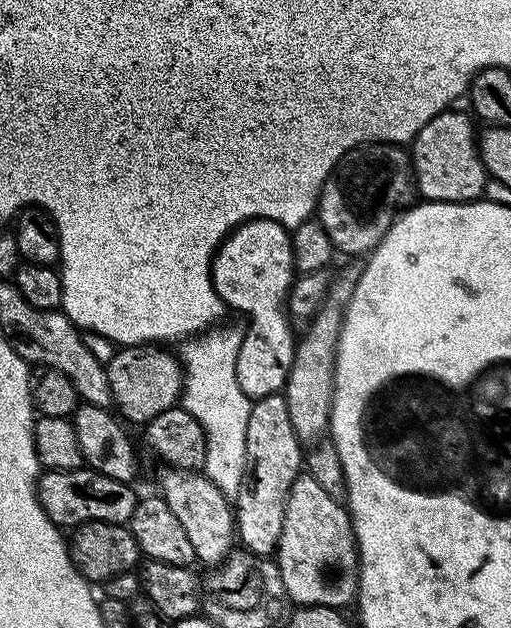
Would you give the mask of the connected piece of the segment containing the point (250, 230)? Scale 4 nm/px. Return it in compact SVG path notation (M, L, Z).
M263 217L243 221L218 246L210 267L214 290L223 306L239 309L250 320L250 329L248 325L236 359L236 383L240 383L240 391L251 399L279 392L285 386L292 367L296 333L293 333L295 330L284 308L290 287L296 280L290 238L283 222Z

